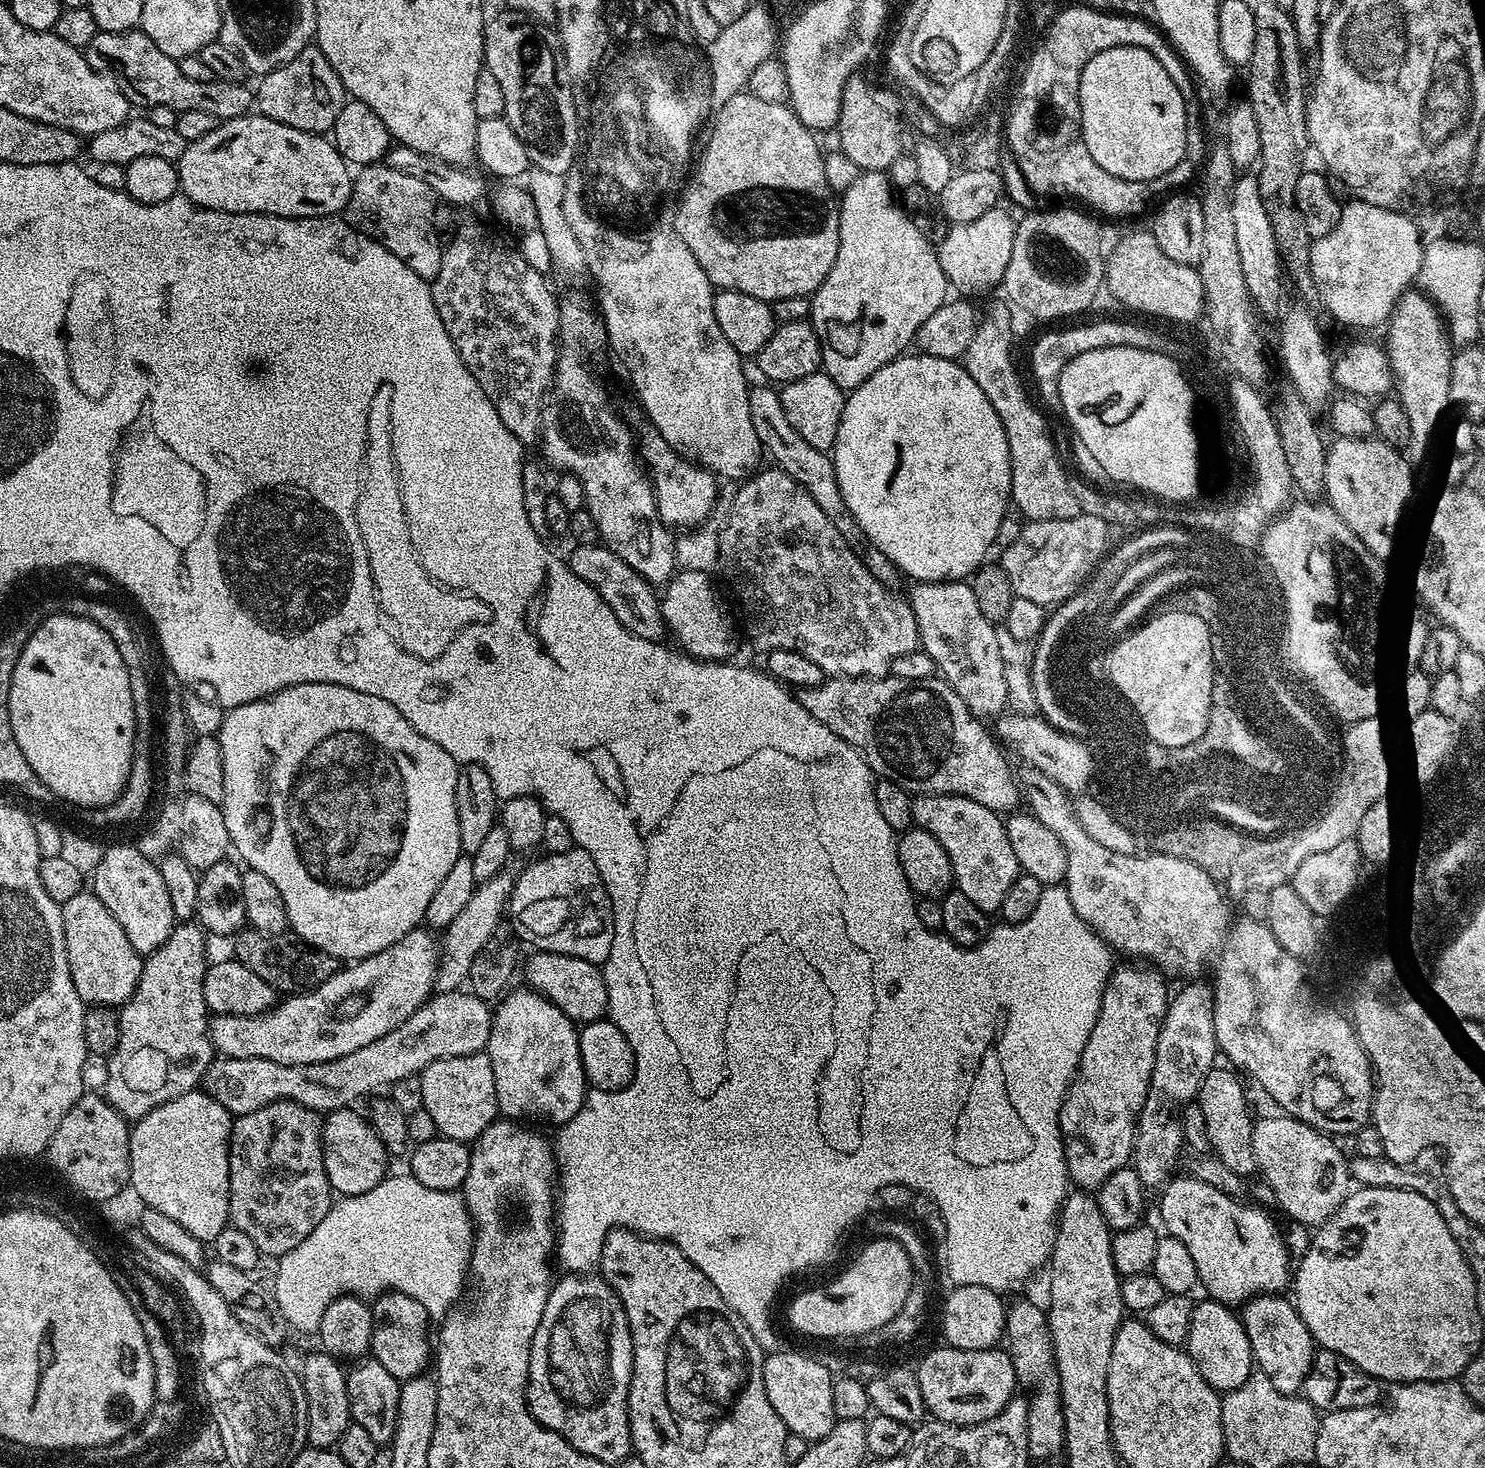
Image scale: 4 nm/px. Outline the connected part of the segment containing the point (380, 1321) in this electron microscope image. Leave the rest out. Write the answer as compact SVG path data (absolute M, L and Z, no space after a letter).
M381 1292L370 1304L372 1310L372 1347L371 1359L377 1360L394 1378L401 1382L417 1379L420 1371L430 1364L430 1332L428 1336L428 1311L422 1302L414 1302L401 1292Z

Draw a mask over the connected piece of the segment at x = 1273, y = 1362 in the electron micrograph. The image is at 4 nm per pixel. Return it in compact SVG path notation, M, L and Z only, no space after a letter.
M1280 1294L1254 1296L1251 1300L1244 1301L1238 1315L1241 1326L1246 1330L1246 1338L1252 1351L1252 1363L1258 1369L1259 1375L1268 1380L1274 1390L1296 1394L1301 1391L1304 1377L1308 1374L1310 1353L1314 1344L1296 1319L1291 1303L1282 1297Z

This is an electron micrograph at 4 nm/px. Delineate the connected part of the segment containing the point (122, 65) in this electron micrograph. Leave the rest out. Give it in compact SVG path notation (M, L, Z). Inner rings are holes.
M97 31L86 47L88 64L94 70L107 72L115 78L122 94L126 94L129 105L141 104L144 108L172 108L173 113L186 110L203 110L205 114L214 114L218 122L247 116L254 108L253 89L244 82L235 80L211 80L193 82L186 78L180 69L180 61L175 56L162 54L145 32Z

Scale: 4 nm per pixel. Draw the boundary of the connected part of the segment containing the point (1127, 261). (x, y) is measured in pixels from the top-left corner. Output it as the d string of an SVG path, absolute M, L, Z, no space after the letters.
M1151 231L1132 232L1122 237L1108 256L1108 268L1103 269L1102 280L1109 294L1132 312L1145 312L1148 316L1161 316L1190 326L1200 318L1203 292L1199 274L1191 263L1166 258L1158 250Z

